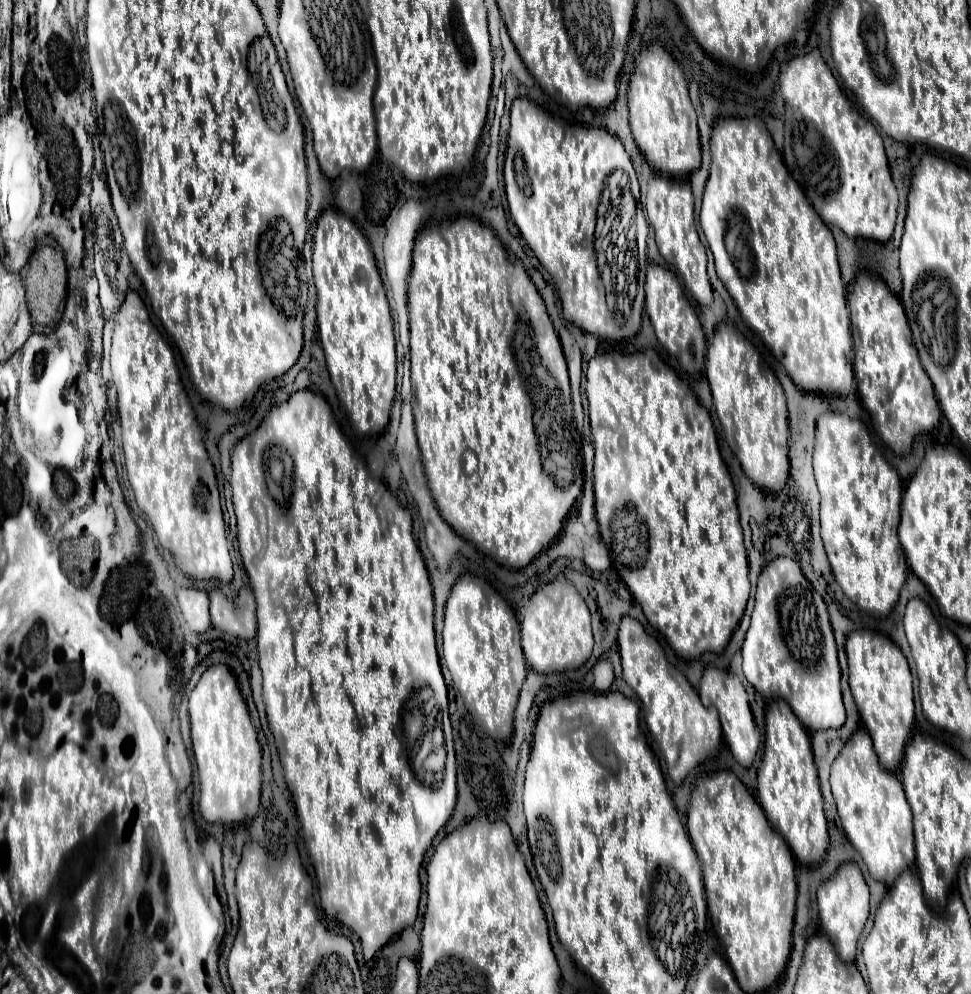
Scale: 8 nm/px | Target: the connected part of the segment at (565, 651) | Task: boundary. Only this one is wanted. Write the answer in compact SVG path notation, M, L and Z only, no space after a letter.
M559 578L531 596L531 602L525 608L525 618L521 620L521 646L527 664L539 674L575 670L589 660L593 650L591 614L569 580Z

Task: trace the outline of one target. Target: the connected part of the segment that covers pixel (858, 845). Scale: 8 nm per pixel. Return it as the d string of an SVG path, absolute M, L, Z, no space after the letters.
M857 730L835 758L831 790L849 842L861 854L869 874L891 886L899 872L915 862L913 816L901 782L889 770L879 766L871 738L865 730Z

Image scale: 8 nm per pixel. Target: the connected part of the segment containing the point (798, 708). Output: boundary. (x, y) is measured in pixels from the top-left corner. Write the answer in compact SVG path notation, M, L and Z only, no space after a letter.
M779 556L769 562L759 574L755 592L755 608L751 614L751 626L745 634L743 650L743 674L763 698L785 698L801 724L815 732L825 728L841 728L845 722L845 706L839 686L839 662L833 640L833 628L823 598L801 574L799 564L791 558Z

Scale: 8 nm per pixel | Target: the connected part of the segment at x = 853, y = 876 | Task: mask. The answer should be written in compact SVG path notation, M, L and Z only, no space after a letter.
M855 862L841 864L837 872L819 886L817 890L817 906L819 906L819 920L821 930L835 946L839 958L843 962L855 962L855 950L857 940L863 932L863 926L869 918L869 888L865 884L865 878Z

